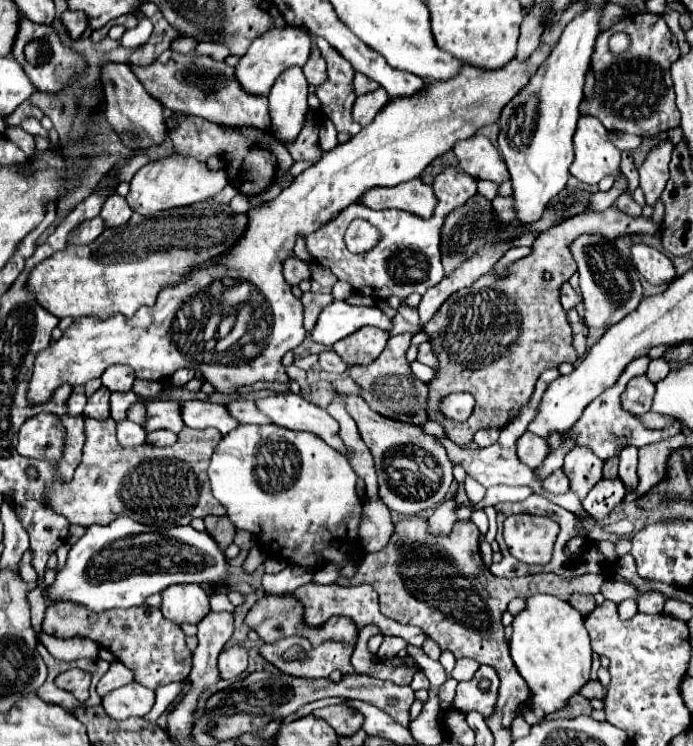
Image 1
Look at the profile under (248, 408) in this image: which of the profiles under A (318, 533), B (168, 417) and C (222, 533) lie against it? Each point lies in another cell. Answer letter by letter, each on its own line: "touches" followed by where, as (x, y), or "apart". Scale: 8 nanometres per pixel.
A: touches (256, 424)
B: apart
C: apart

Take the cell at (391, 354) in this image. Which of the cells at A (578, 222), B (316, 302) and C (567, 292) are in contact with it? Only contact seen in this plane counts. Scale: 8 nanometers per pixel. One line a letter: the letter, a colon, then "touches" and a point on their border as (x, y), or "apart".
A: touches (427, 393)
B: apart
C: apart

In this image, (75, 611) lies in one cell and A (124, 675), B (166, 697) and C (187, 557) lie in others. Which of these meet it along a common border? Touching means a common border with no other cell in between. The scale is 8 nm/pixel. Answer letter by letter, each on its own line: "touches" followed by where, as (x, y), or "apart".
A: touches (127, 666)
B: touches (171, 682)
C: touches (91, 609)

